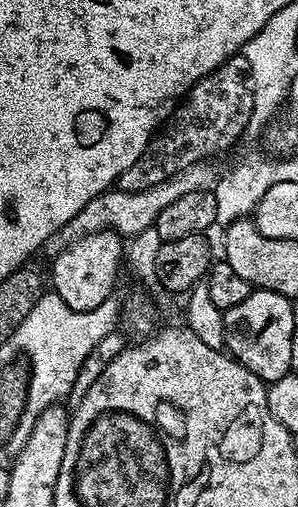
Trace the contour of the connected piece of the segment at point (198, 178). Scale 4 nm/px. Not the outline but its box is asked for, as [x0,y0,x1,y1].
[41,162,217,257]

